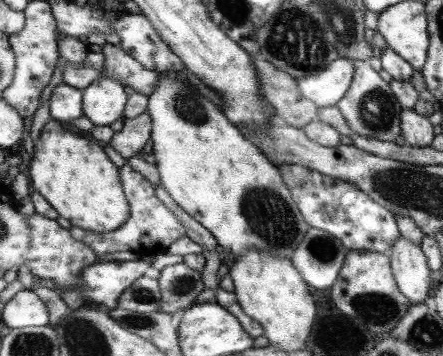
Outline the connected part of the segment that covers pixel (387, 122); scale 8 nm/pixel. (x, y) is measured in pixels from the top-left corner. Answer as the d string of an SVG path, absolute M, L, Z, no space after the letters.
M351 57L346 59L353 60L355 65L354 81L351 81L350 89L347 89L346 95L336 106L347 121L349 129L363 137L395 142L401 134L399 115L402 107L391 91L390 84L379 76L379 72L373 69L369 60Z

